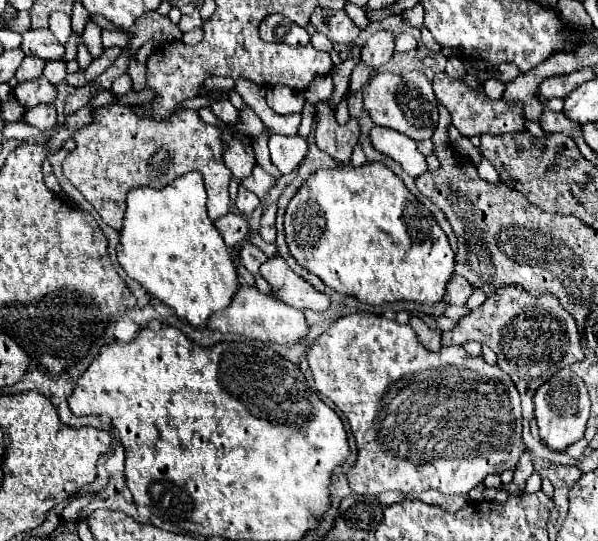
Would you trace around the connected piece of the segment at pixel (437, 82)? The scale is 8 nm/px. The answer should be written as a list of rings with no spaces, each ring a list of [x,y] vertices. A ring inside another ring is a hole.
[[[445,71],[435,73],[433,79],[433,91],[435,97],[439,99],[441,105],[447,107],[447,111],[451,113],[453,125],[459,129],[461,135],[465,137],[473,137],[473,135],[483,135],[483,133],[491,133],[491,135],[501,135],[501,133],[513,133],[513,131],[527,131],[525,123],[527,117],[523,113],[523,103],[521,101],[507,101],[507,99],[489,99],[483,91],[483,87],[479,89],[471,89],[467,87],[461,79],[453,79],[449,77]]]

